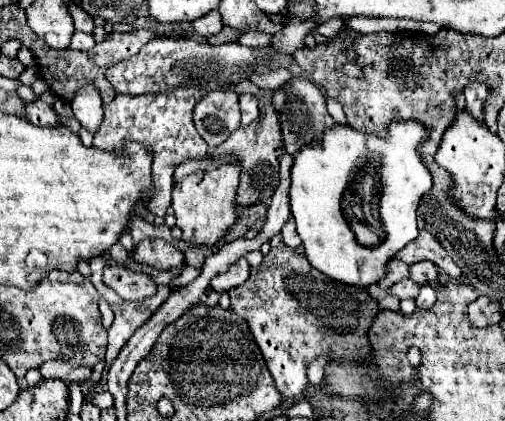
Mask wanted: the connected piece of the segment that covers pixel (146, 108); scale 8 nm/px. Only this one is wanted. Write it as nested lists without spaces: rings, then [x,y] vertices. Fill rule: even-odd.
[[[178,87],[170,93],[158,93],[158,95],[116,95],[110,103],[104,105],[104,121],[94,133],[94,147],[98,149],[118,149],[124,141],[138,141],[146,143],[154,151],[154,163],[152,163],[152,179],[154,179],[154,191],[148,199],[148,209],[164,217],[166,209],[170,207],[170,193],[174,185],[174,167],[190,157],[204,157],[208,153],[208,145],[204,145],[204,139],[196,133],[196,127],[192,123],[192,111],[194,105],[200,101],[200,97],[206,91],[188,87]]]

